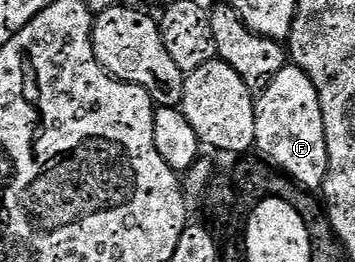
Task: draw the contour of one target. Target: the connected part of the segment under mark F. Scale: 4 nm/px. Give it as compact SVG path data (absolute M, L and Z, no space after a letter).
M285 65L278 77L274 77L274 81L270 81L270 85L259 92L256 99L255 150L267 162L283 171L293 184L301 183L302 186L309 187L304 188L309 192L319 192L323 188L328 172L328 150L322 105L310 77L306 77L300 67Z

